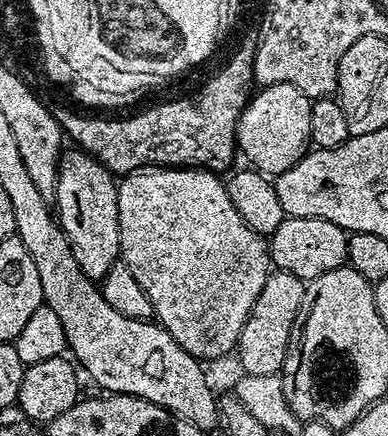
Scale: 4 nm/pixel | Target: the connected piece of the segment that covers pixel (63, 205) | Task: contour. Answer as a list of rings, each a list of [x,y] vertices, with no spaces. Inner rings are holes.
[[[67,149],[60,155],[53,200],[57,222],[73,249],[73,257],[77,257],[77,265],[81,265],[85,277],[96,281],[102,281],[109,269],[113,269],[113,265],[121,259],[118,192],[116,176],[106,171],[92,155],[86,155],[78,149]]]

